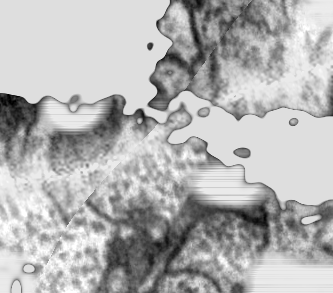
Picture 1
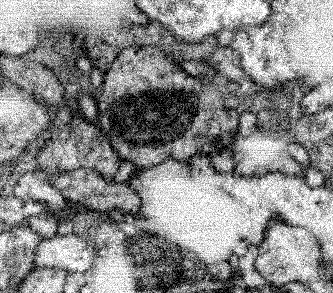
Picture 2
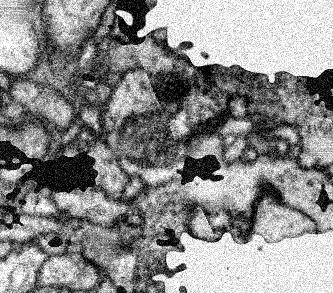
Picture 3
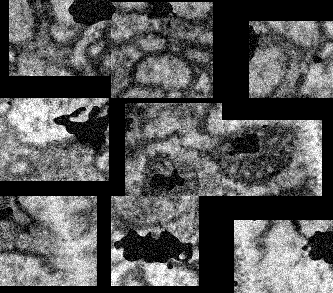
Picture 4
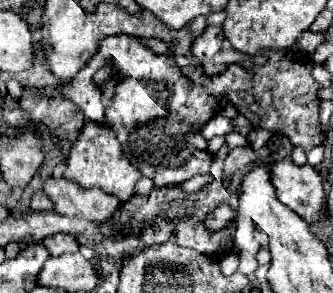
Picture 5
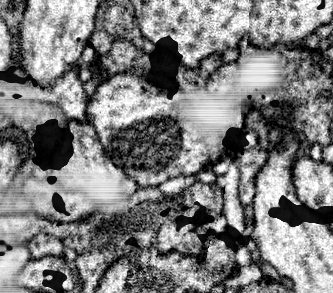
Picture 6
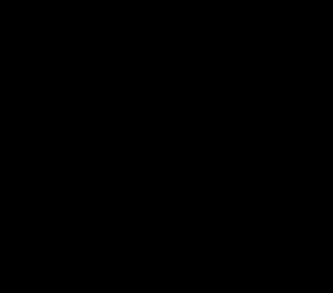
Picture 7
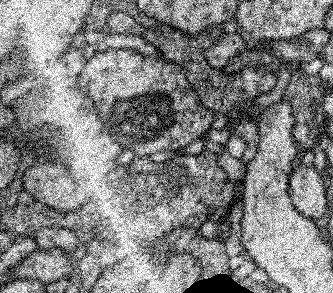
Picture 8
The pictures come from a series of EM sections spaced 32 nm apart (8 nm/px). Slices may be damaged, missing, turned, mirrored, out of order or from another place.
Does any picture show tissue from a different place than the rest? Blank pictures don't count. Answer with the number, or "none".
1

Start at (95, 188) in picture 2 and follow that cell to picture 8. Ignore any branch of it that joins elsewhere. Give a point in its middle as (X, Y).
(49, 184)

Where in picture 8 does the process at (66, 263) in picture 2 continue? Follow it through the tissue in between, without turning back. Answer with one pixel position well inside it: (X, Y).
(47, 266)

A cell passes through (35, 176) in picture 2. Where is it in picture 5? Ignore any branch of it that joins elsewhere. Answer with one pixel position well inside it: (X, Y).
(40, 203)

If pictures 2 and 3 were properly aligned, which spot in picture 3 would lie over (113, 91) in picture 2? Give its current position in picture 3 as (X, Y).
(121, 109)

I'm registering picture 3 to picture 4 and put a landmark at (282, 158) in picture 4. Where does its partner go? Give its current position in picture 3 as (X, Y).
(170, 108)

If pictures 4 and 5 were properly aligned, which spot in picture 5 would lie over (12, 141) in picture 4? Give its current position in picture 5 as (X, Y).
(226, 51)

